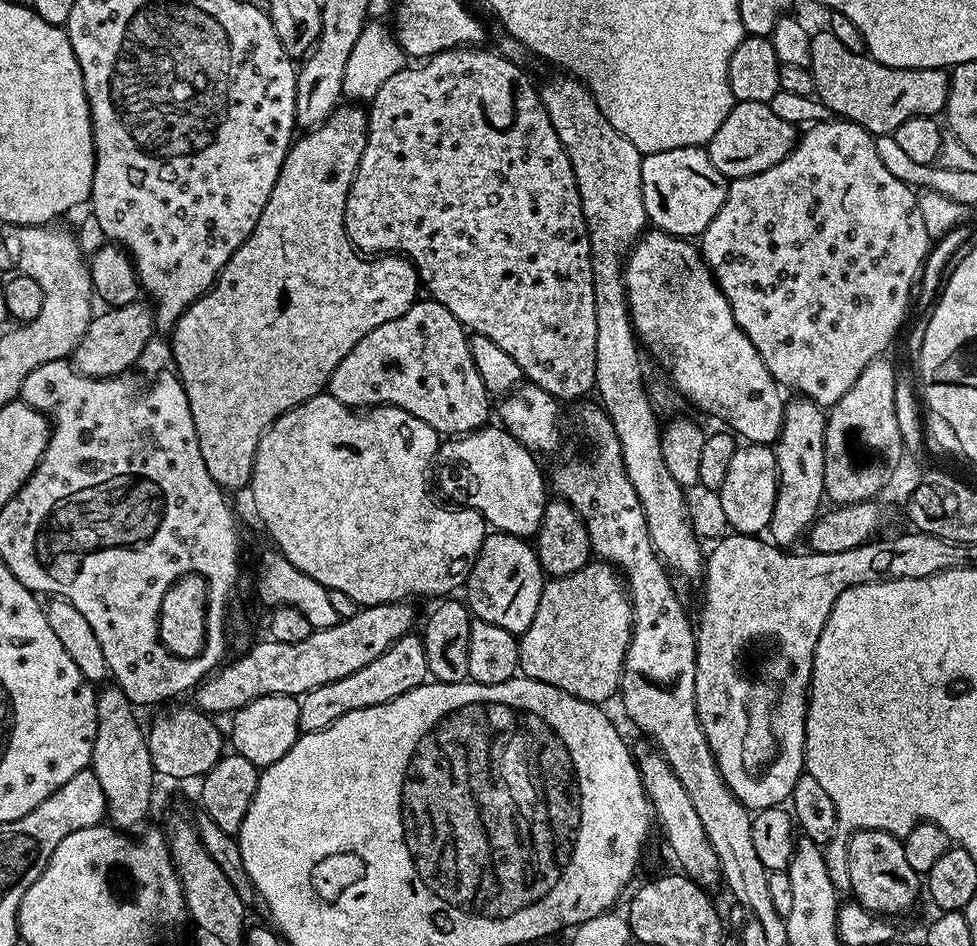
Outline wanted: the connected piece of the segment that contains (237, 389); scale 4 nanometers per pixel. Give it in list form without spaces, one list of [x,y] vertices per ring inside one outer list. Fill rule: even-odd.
[[[348,102],[338,106],[316,128],[309,128],[303,133],[304,137],[297,139],[289,148],[286,158],[282,162],[282,170],[278,174],[278,182],[274,182],[274,190],[270,190],[270,202],[266,202],[266,210],[262,210],[262,218],[258,218],[258,226],[234,250],[234,258],[226,262],[226,266],[218,274],[218,278],[212,283],[212,288],[202,298],[198,298],[178,318],[178,322],[170,329],[172,336],[172,360],[174,371],[184,383],[186,398],[190,402],[190,414],[194,418],[194,430],[198,434],[198,446],[202,450],[202,462],[206,462],[206,470],[210,470],[210,478],[219,488],[231,490],[231,488],[247,489],[252,483],[252,467],[254,466],[254,454],[258,450],[258,442],[262,434],[284,412],[289,412],[294,406],[306,402],[310,398],[321,395],[328,387],[328,380],[334,374],[338,362],[370,334],[382,322],[390,322],[394,318],[402,318],[409,306],[417,303],[416,288],[418,289],[418,277],[416,266],[403,254],[380,254],[375,258],[369,258],[353,248],[352,241],[348,238],[348,232],[344,228],[344,211],[346,210],[346,198],[352,185],[352,179],[360,165],[360,159],[366,146],[368,137],[368,113],[363,107]]]

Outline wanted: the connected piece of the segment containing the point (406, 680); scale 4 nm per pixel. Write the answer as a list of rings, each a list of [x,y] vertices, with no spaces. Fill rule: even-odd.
[[[409,634],[398,638],[394,646],[390,646],[370,666],[362,666],[354,674],[346,678],[338,678],[334,682],[326,682],[326,686],[318,686],[299,697],[298,726],[301,733],[326,730],[342,714],[350,714],[350,710],[362,710],[370,706],[378,706],[414,690],[429,679],[426,666],[426,650],[424,641],[419,635]]]

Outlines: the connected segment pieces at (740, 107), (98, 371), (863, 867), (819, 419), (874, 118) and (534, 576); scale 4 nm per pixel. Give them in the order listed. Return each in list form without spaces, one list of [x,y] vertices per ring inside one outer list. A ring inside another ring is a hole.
[[[736,102],[730,114],[726,114],[726,122],[718,126],[718,134],[708,140],[706,151],[710,162],[718,166],[720,173],[734,181],[743,176],[762,174],[762,170],[770,170],[770,166],[778,166],[782,158],[792,153],[797,139],[797,125],[778,118],[769,103]]]
[[[147,301],[105,309],[104,313],[97,313],[89,321],[87,330],[81,333],[80,344],[72,355],[73,367],[88,377],[123,375],[137,362],[155,332],[155,313]]]
[[[863,828],[861,832],[853,832],[847,837],[848,873],[850,874],[850,892],[854,894],[855,903],[860,904],[867,912],[885,918],[900,916],[908,912],[916,904],[916,899],[922,896],[922,876],[906,863],[906,850],[901,837],[891,836],[888,832]]]
[[[792,398],[784,405],[784,421],[776,439],[776,497],[774,514],[770,514],[766,532],[771,543],[785,550],[791,549],[796,539],[803,537],[812,521],[820,515],[825,503],[824,459],[826,442],[824,431],[828,425],[825,409],[813,400]],[[796,399],[796,400],[792,400]],[[772,535],[772,536],[771,536]],[[792,544],[792,545],[791,545]]]
[[[831,30],[812,36],[810,67],[818,99],[832,114],[862,126],[873,137],[895,133],[906,118],[939,117],[947,109],[952,89],[952,81],[945,69],[886,66],[864,52],[846,50]]]
[[[492,530],[485,535],[480,552],[467,574],[466,603],[475,619],[502,626],[502,630],[513,634],[523,634],[530,622],[534,622],[538,598],[542,598],[545,583],[535,547],[527,539]]]

